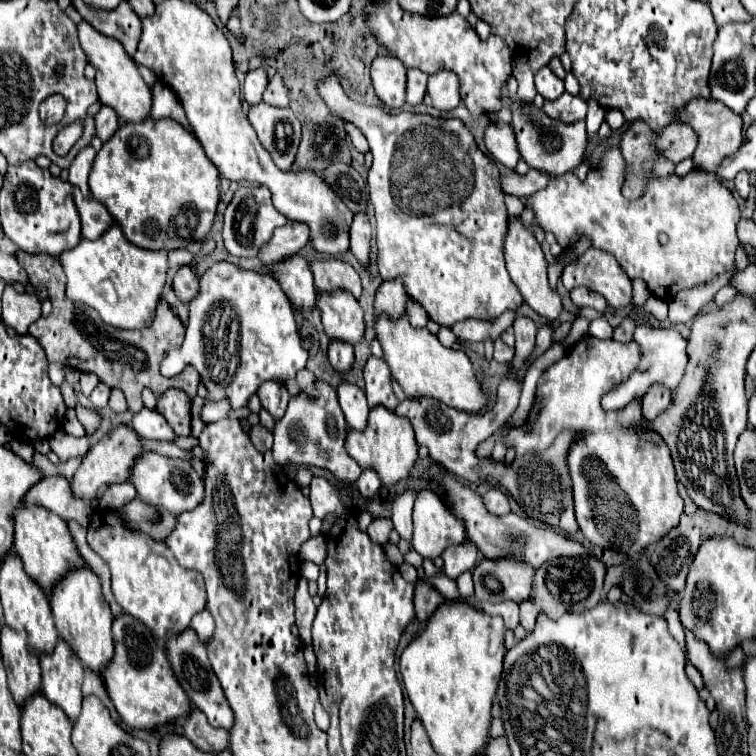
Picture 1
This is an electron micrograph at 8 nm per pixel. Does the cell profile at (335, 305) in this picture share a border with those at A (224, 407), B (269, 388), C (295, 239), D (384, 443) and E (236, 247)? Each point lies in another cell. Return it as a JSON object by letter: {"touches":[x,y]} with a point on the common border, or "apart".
{"A":"apart","B":"apart","C":"apart","D":"apart","E":"apart"}

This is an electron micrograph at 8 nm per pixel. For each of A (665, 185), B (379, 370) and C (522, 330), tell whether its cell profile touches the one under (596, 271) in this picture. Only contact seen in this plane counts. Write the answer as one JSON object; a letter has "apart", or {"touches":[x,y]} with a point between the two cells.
{"A":{"touches":[615,260]},"B":"apart","C":"apart"}

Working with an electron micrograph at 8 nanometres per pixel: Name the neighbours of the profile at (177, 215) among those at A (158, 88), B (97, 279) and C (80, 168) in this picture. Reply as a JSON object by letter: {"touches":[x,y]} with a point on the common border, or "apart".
{"A":{"touches":[171,119]},"B":{"touches":[136,244]},"C":{"touches":[89,173]}}

